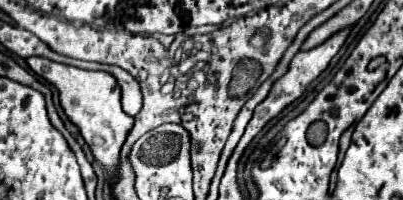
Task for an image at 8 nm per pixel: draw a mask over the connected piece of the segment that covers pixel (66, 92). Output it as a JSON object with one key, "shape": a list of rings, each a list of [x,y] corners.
{"shape":[[[31,57],[27,65],[43,79],[53,83],[59,89],[59,101],[67,117],[79,127],[85,143],[89,145],[95,161],[105,167],[109,173],[109,183],[117,181],[117,167],[121,147],[133,129],[133,119],[121,109],[121,89],[111,73],[105,71],[85,71],[61,63],[53,63],[45,57]]]}

